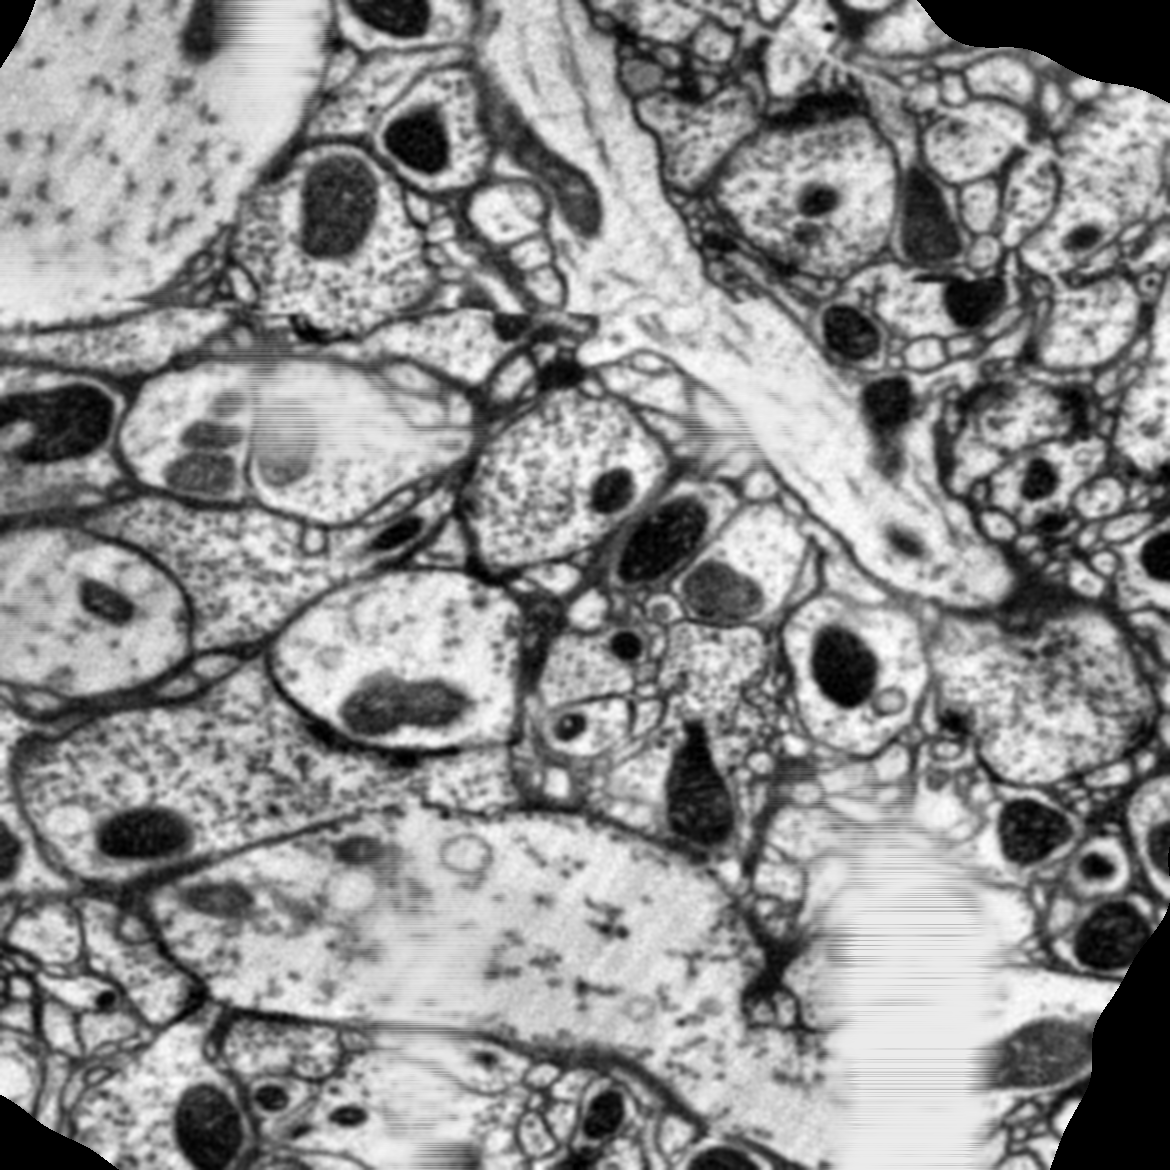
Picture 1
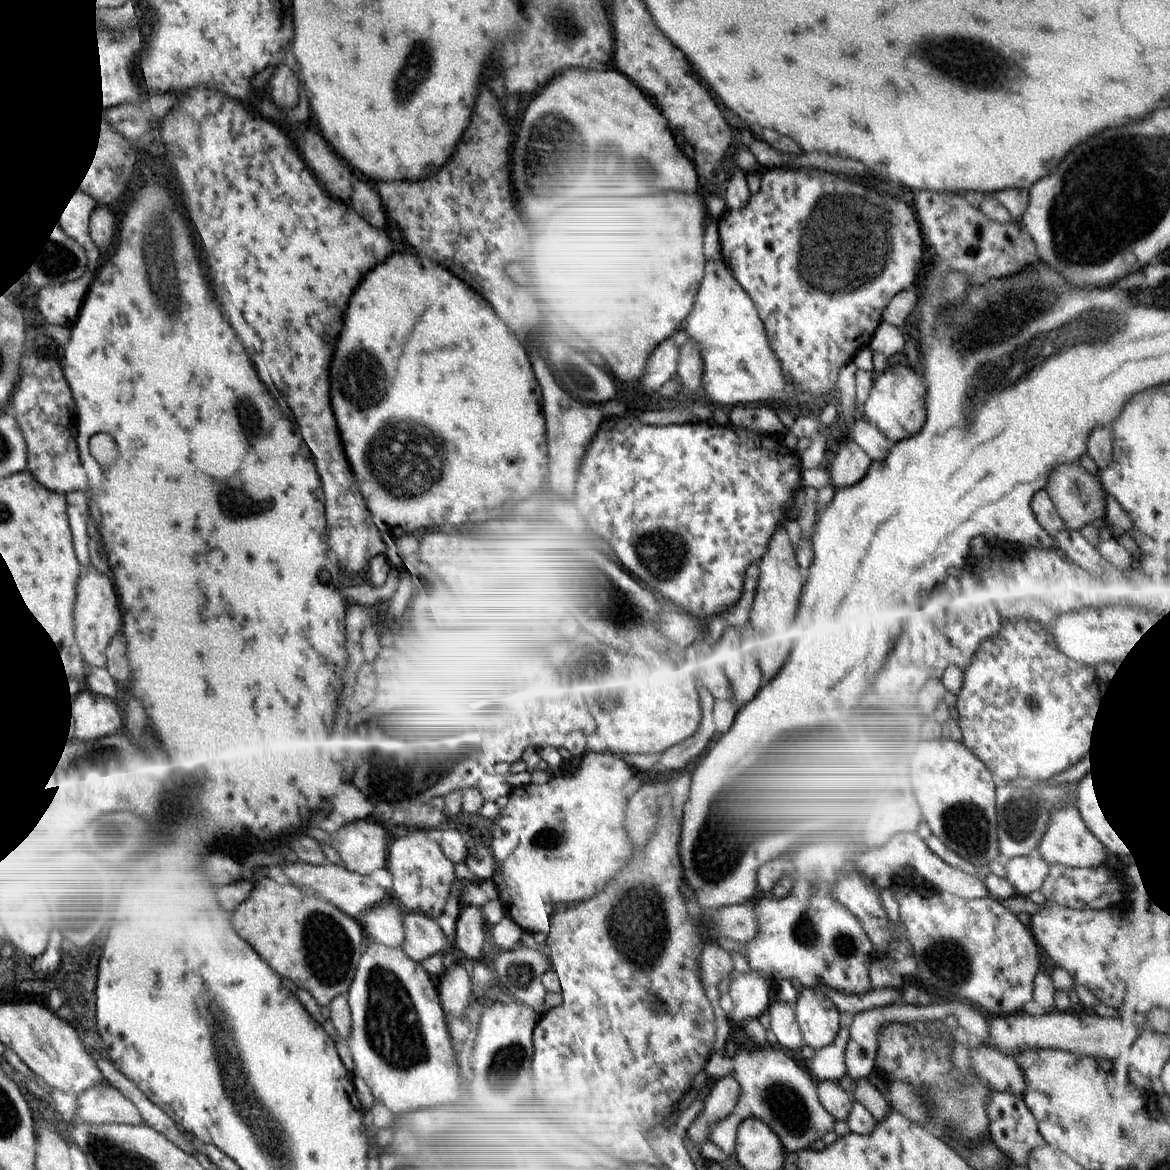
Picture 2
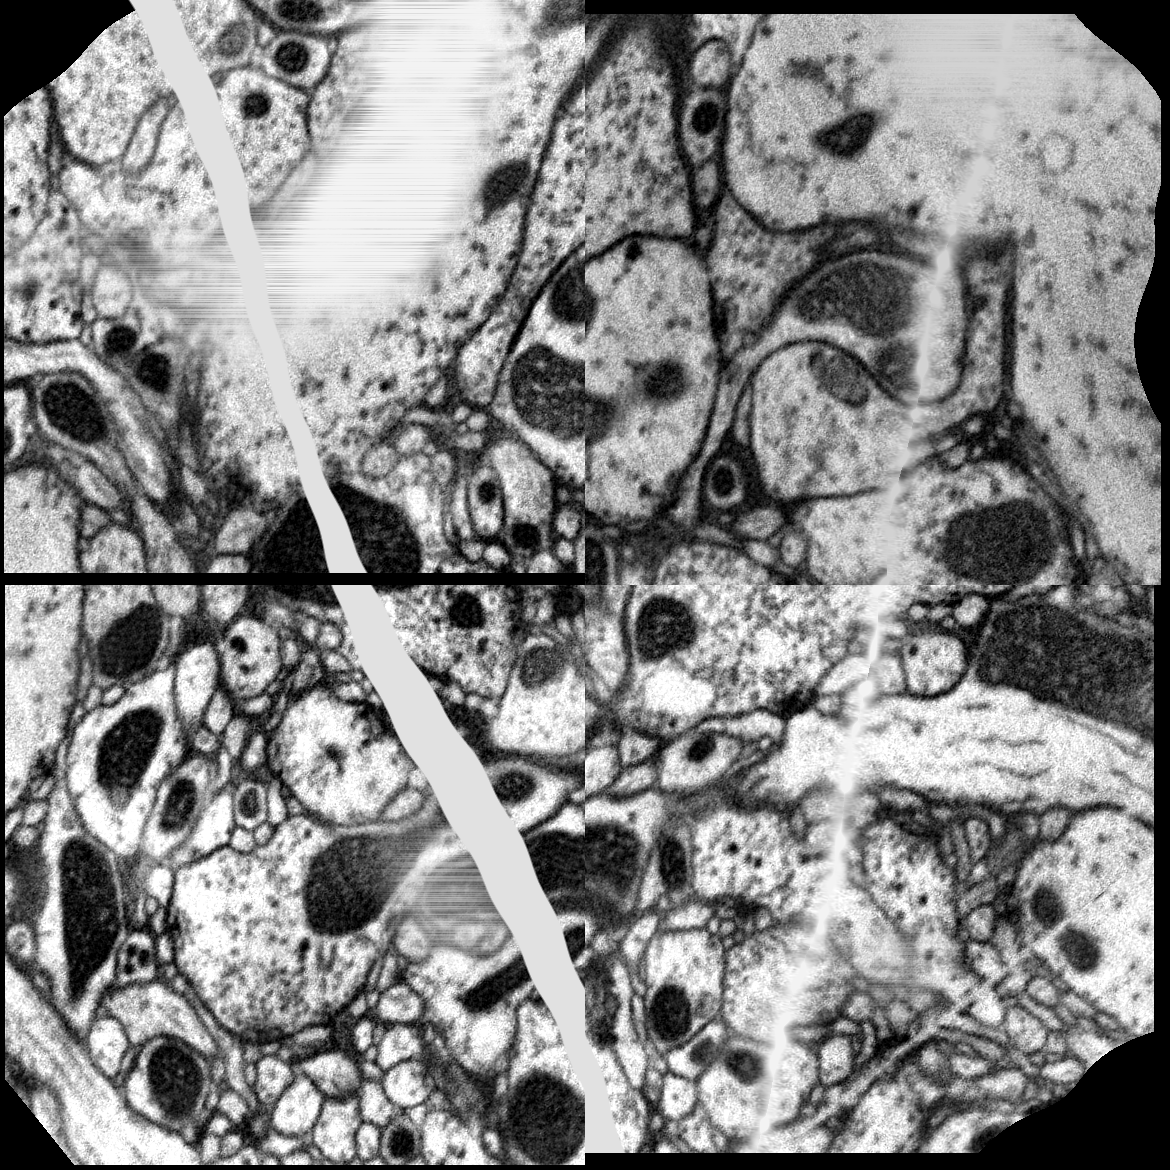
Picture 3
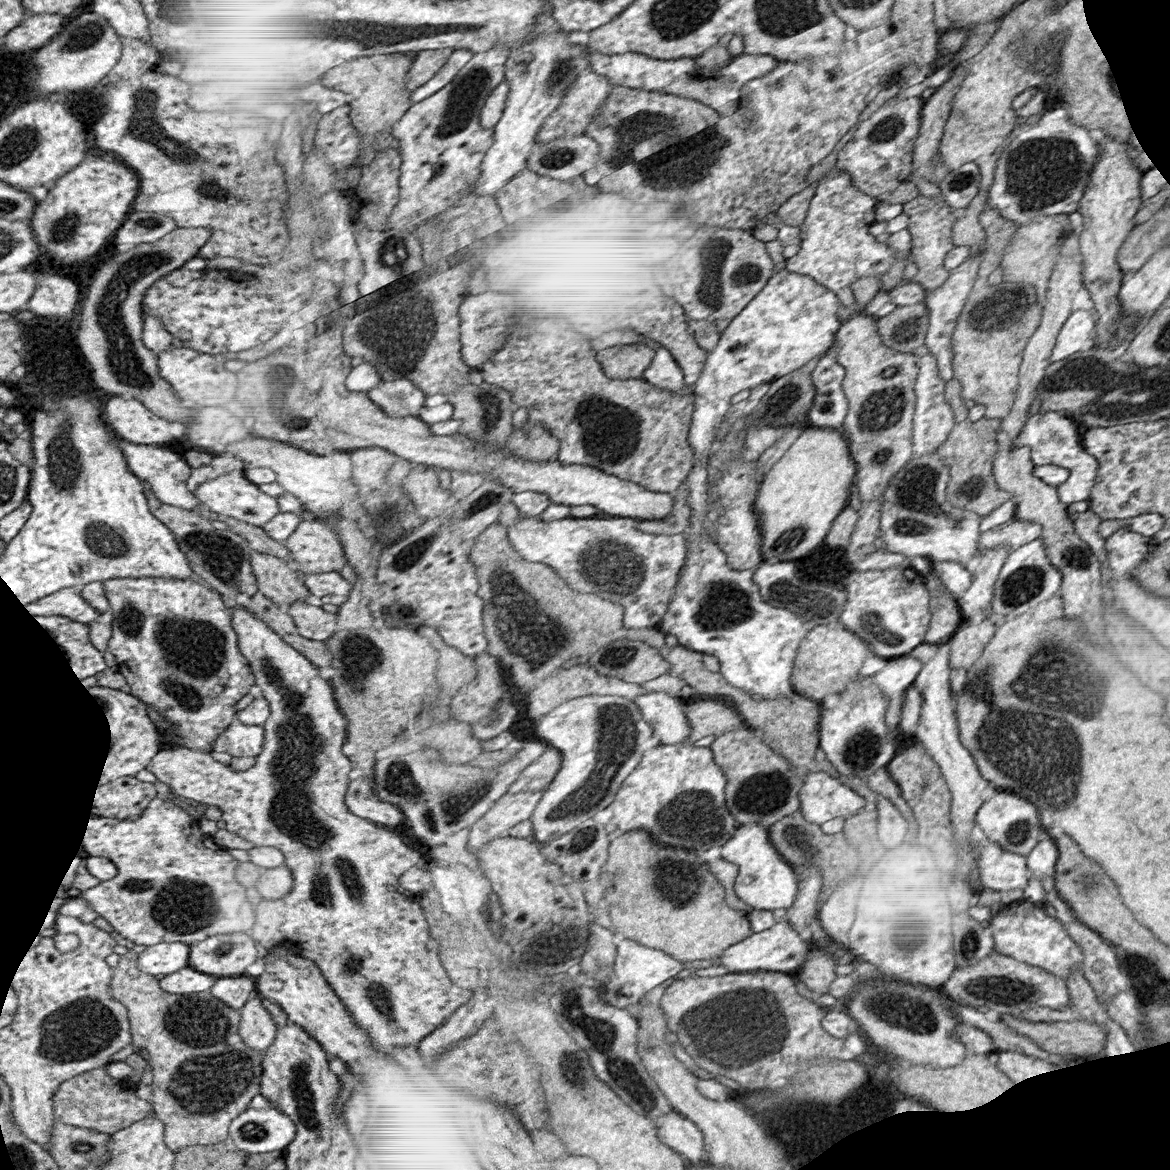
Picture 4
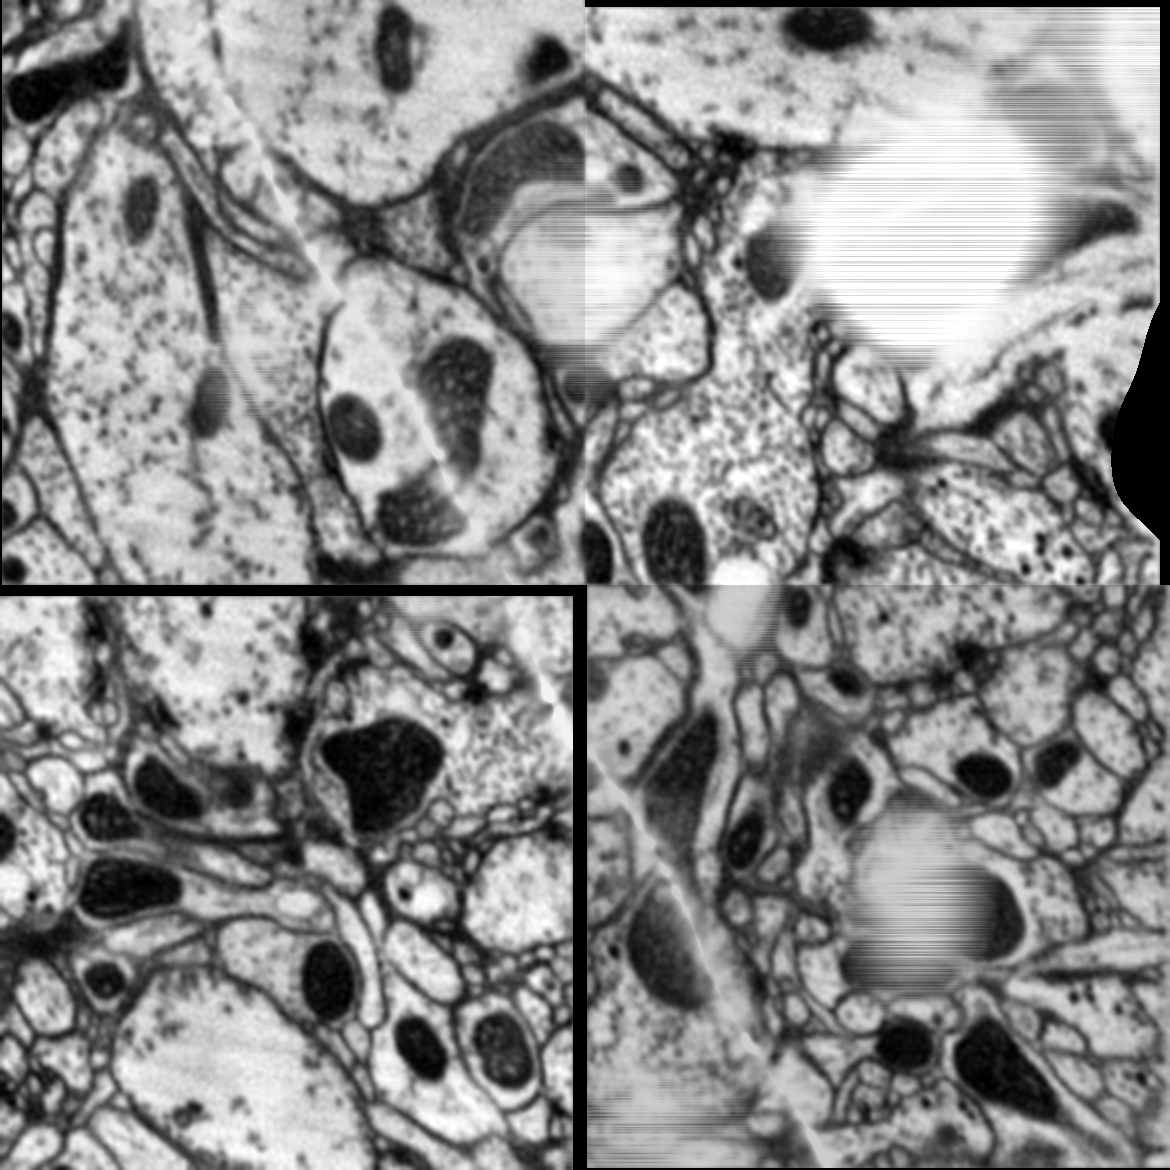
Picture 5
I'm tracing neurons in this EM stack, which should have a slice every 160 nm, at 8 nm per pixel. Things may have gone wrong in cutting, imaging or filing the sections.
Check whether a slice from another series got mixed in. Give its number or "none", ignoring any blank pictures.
4

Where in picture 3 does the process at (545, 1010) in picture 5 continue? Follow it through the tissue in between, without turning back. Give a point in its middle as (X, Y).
(213, 830)

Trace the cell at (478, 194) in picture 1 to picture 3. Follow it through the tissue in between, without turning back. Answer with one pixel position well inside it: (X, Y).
(935, 660)

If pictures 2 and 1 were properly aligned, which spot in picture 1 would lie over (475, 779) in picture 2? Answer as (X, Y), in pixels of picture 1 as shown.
(739, 760)

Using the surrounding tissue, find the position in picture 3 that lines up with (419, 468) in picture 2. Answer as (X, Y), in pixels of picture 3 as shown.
(561, 401)

